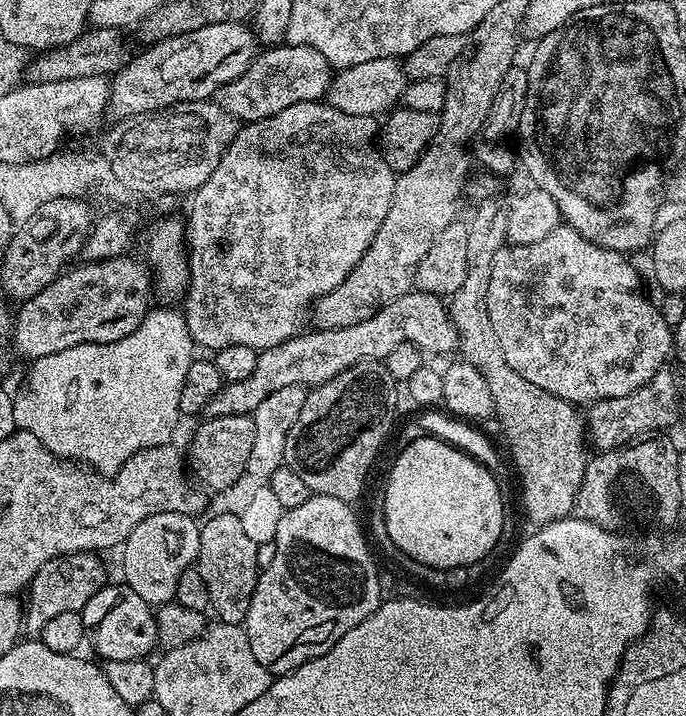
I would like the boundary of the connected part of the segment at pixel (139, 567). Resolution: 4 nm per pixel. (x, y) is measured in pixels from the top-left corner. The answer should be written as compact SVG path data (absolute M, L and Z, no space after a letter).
M176 511L151 515L138 522L121 545L123 581L148 604L171 603L178 579L195 563L200 548L200 527L193 515Z

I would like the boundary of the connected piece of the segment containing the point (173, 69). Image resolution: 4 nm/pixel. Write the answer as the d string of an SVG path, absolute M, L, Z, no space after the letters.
M214 22L214 26L202 26L202 30L190 30L190 34L178 34L169 40L149 44L137 51L121 72L111 77L112 93L108 99L108 112L116 118L157 112L172 104L191 100L212 100L216 91L226 82L232 82L246 72L258 55L255 32L244 22Z

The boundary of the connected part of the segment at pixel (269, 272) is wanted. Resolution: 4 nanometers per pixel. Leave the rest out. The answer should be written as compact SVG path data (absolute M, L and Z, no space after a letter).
M318 100L294 103L270 118L249 121L237 129L234 142L227 148L218 166L214 166L214 174L210 174L210 178L206 178L206 182L202 182L202 186L191 193L189 199L192 200L188 204L188 216L186 215L189 277L188 291L182 297L182 311L192 335L193 345L200 347L201 344L209 350L226 346L250 346L263 350L278 346L291 336L300 335L309 319L312 305L321 296L330 294L330 290L338 287L346 278L346 274L360 261L362 254L366 254L370 242L382 226L382 218L386 218L386 210L390 210L390 198L394 198L397 173L393 172L390 166L386 166L377 140L377 117L342 114L342 110Z

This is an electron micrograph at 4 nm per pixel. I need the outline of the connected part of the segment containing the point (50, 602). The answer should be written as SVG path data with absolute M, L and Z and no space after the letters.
M71 552L69 556L55 556L50 558L34 574L31 584L26 589L26 603L24 604L24 628L29 633L38 634L50 618L67 612L83 613L86 602L98 594L98 590L106 583L104 564L101 557L94 552Z

